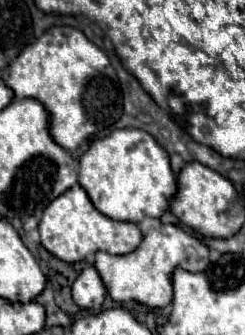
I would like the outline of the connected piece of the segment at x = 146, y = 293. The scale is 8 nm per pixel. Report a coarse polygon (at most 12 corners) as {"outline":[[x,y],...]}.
{"outline":[[174,224],[126,256],[96,252],[116,302],[164,308],[172,272],[202,272],[208,248]]}

